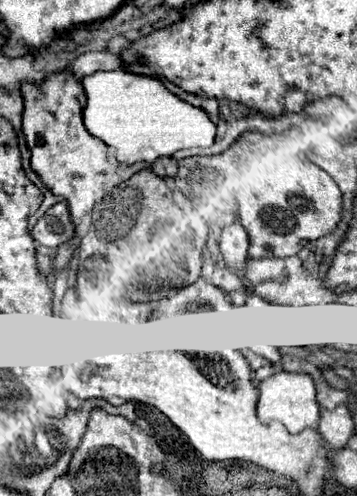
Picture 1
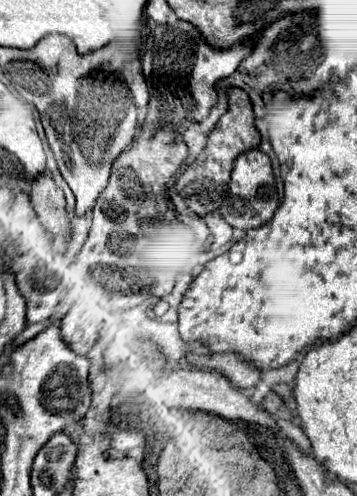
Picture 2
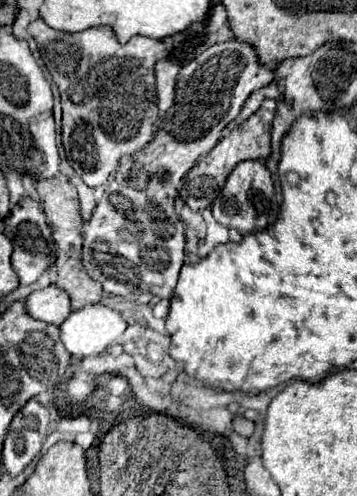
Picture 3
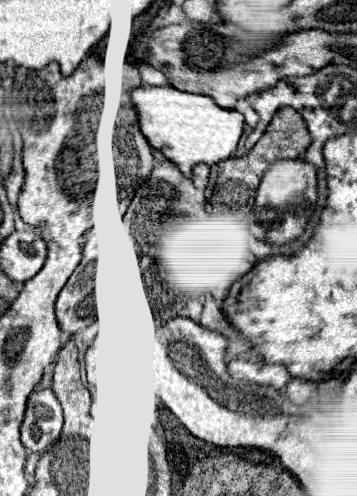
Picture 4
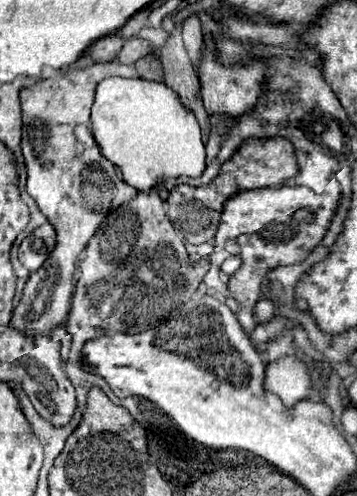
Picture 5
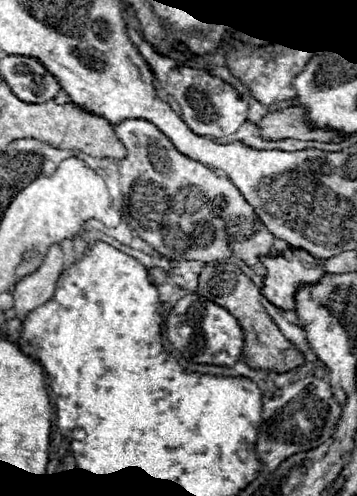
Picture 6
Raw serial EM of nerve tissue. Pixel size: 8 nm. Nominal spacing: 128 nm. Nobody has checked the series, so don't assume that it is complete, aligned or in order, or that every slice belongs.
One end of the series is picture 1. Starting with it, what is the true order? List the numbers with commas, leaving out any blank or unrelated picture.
1, 5, 4, 6, 2, 3

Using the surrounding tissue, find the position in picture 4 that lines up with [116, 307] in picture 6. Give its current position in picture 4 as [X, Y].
[270, 296]

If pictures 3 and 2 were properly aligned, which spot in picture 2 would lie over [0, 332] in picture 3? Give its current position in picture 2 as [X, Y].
[19, 382]

